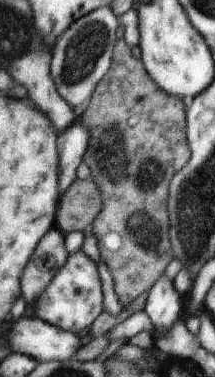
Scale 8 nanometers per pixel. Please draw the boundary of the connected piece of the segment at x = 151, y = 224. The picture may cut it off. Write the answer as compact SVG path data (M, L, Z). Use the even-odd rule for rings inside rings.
M117 39L111 51L110 67L95 85L88 107L81 108L80 121L90 131L88 147L84 150L82 162L89 167L89 177L97 181L102 192L102 211L93 219L90 230L97 239L99 257L107 265L114 293L122 309L125 309L128 303L134 303L138 295L146 293L161 275L166 275L166 267L170 267L170 260L175 258L170 245L170 219L166 201L170 177L190 159L190 144L187 143L186 135L188 102L187 98L171 96L159 89L153 79L150 79L145 63L138 59L138 55L134 55L134 47L128 47L124 40ZM102 129L114 129L116 133L120 131L120 135L116 135L116 139L110 135L102 135ZM108 233L116 233L120 237L120 246L116 249L104 247L104 237Z

